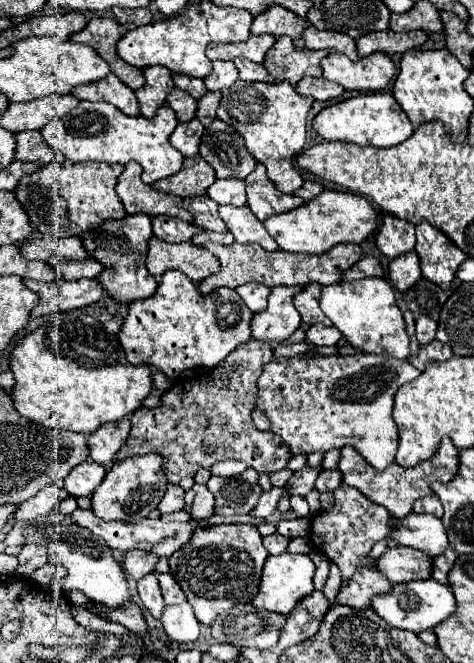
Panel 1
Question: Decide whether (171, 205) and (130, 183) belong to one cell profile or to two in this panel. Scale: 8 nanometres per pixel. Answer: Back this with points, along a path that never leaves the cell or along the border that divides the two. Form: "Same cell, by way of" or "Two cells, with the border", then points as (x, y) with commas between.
Same cell, by way of (148, 194)

